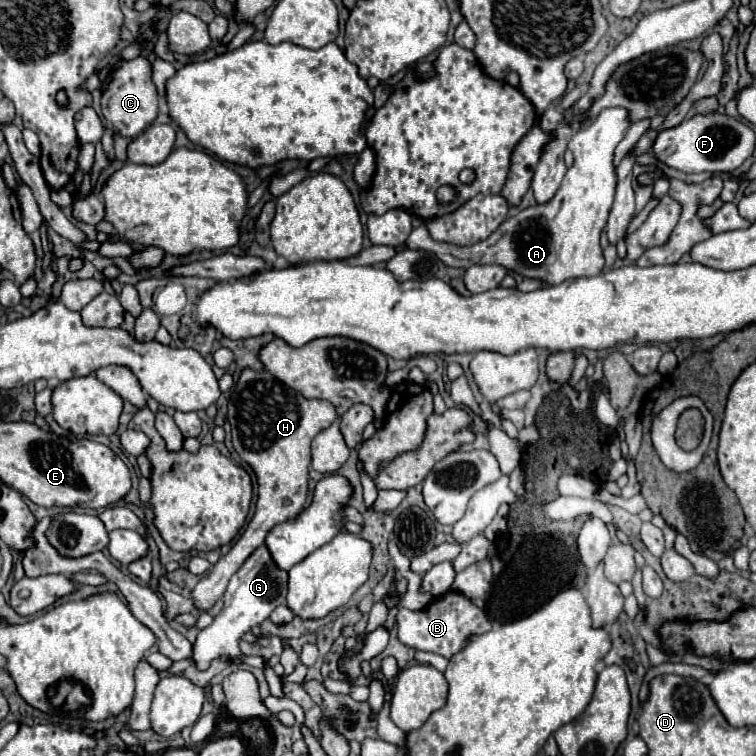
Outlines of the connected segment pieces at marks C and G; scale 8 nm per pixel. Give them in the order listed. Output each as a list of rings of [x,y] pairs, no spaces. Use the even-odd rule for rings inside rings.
[[[136,57],[132,61],[126,61],[120,69],[114,71],[114,79],[102,95],[102,115],[108,123],[114,125],[114,129],[122,137],[134,139],[156,121],[158,95],[156,95],[156,87],[152,83],[150,75],[152,75],[152,65],[144,57]]]
[[[262,545],[258,547],[246,561],[244,565],[232,575],[226,593],[224,593],[224,607],[222,611],[214,617],[212,625],[206,629],[198,631],[198,637],[192,645],[192,661],[196,665],[196,669],[206,671],[212,663],[212,659],[220,657],[220,655],[230,655],[230,657],[238,657],[242,663],[250,665],[250,667],[258,667],[262,669],[264,661],[256,659],[256,657],[248,657],[240,653],[238,641],[242,639],[244,633],[248,633],[254,625],[262,623],[264,619],[270,617],[270,613],[278,607],[286,603],[286,585],[288,585],[288,573],[278,569],[268,553],[268,549]]]

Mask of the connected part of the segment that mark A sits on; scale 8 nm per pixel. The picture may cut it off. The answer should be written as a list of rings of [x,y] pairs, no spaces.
[[[610,107],[602,109],[598,117],[592,119],[590,125],[582,127],[580,131],[574,133],[574,137],[568,143],[568,149],[574,153],[574,163],[566,171],[562,185],[554,199],[550,199],[544,205],[534,205],[518,215],[506,219],[486,241],[474,243],[474,245],[452,245],[452,243],[440,243],[430,237],[426,227],[416,227],[410,237],[406,239],[408,249],[422,249],[428,253],[434,253],[442,263],[448,267],[470,267],[474,263],[486,263],[486,265],[504,265],[510,271],[520,273],[522,277],[536,277],[542,279],[544,283],[558,285],[566,279],[574,277],[592,277],[598,275],[604,269],[604,257],[602,257],[602,247],[600,247],[600,233],[606,227],[606,219],[614,201],[614,191],[616,191],[616,167],[614,167],[614,149],[616,145],[624,139],[626,131],[630,127],[630,117],[624,107]]]

